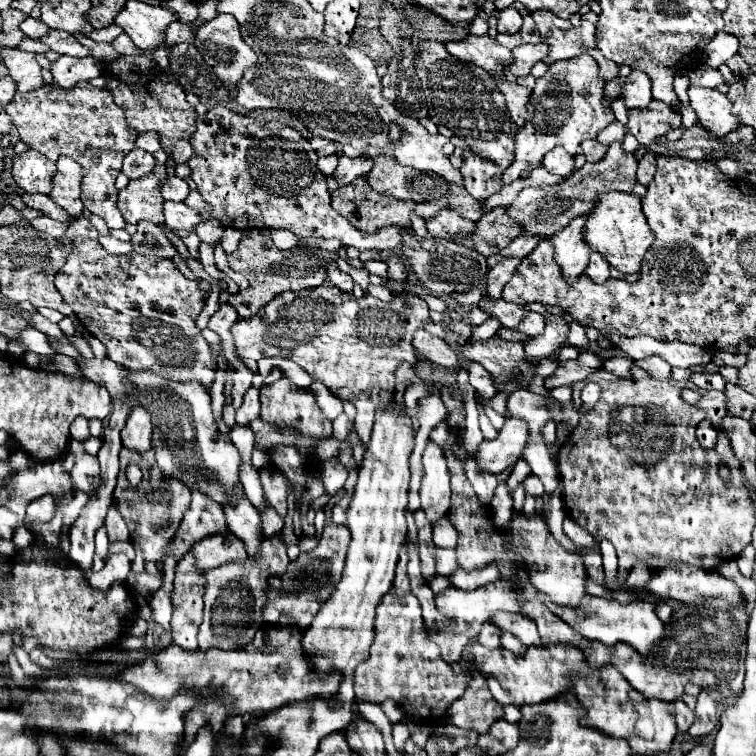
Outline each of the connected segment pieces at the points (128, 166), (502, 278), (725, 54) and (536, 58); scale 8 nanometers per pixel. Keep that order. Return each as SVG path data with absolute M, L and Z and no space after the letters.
M134 148L128 153L128 156L124 158L124 168L122 172L132 180L132 178L140 178L140 176L146 176L150 174L156 164L154 156L144 152L140 148Z
M502 258L500 262L496 262L496 266L490 268L488 272L488 298L490 300L498 300L502 294L502 288L510 282L512 274L516 272L516 268L520 266L520 258Z
M720 32L714 36L714 40L704 50L704 62L712 68L718 68L728 58L732 58L738 52L738 40L726 32Z
M544 42L522 44L512 50L512 62L508 64L508 70L514 76L526 76L530 74L530 68L546 56L546 52L548 52L548 46Z

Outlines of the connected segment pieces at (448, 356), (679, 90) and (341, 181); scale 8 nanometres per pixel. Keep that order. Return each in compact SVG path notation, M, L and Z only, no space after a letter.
M424 328L414 332L412 346L414 346L414 354L424 360L430 360L430 362L443 367L458 366L456 352L442 338L428 334Z
M677 73L674 78L674 90L682 104L686 106L686 104L689 104L689 98L688 98L688 88L690 86L690 80L689 77L686 74Z
M340 156L332 178L338 182L338 186L344 186L344 184L350 184L354 178L364 176L364 172L368 172L368 168L372 168L372 164L368 164L368 160L364 160L362 156L358 156L358 158Z

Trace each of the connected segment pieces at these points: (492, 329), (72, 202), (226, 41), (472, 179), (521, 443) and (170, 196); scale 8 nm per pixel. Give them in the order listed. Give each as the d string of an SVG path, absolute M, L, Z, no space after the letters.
M488 318L483 324L480 324L478 328L474 328L472 332L472 342L484 342L484 340L490 340L494 338L494 334L498 332L498 328L501 328L502 324L496 318Z
M62 156L56 162L58 170L52 178L52 192L48 194L58 206L62 206L72 218L82 216L82 200L80 200L80 180L82 166L72 158Z
M218 14L214 20L202 24L196 32L194 46L198 48L198 52L202 54L206 64L212 68L212 72L220 80L224 80L224 84L234 84L236 86L240 82L244 70L248 68L248 64L254 64L252 48L248 44L244 44L244 40L240 36L240 30L238 30L238 24L236 24L236 20L232 20L232 16Z
M470 150L464 152L464 162L462 162L460 172L464 176L464 188L476 200L484 200L502 188L500 180L496 180L496 176L500 176L502 168L484 160L482 156L478 156Z
M510 416L496 440L482 442L476 454L476 462L482 470L500 474L504 468L514 466L522 458L528 440L528 424L520 418Z
M168 176L168 180L162 184L162 196L164 196L164 200L184 202L188 194L190 194L188 184L182 178L178 178L178 176Z

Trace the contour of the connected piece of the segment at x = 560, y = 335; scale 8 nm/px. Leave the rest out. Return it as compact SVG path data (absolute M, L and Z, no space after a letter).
M546 316L546 332L542 332L540 336L534 338L526 338L522 340L524 346L524 360L526 362L540 362L544 358L552 358L562 346L566 346L568 342L568 332L570 332L570 324L558 316Z

